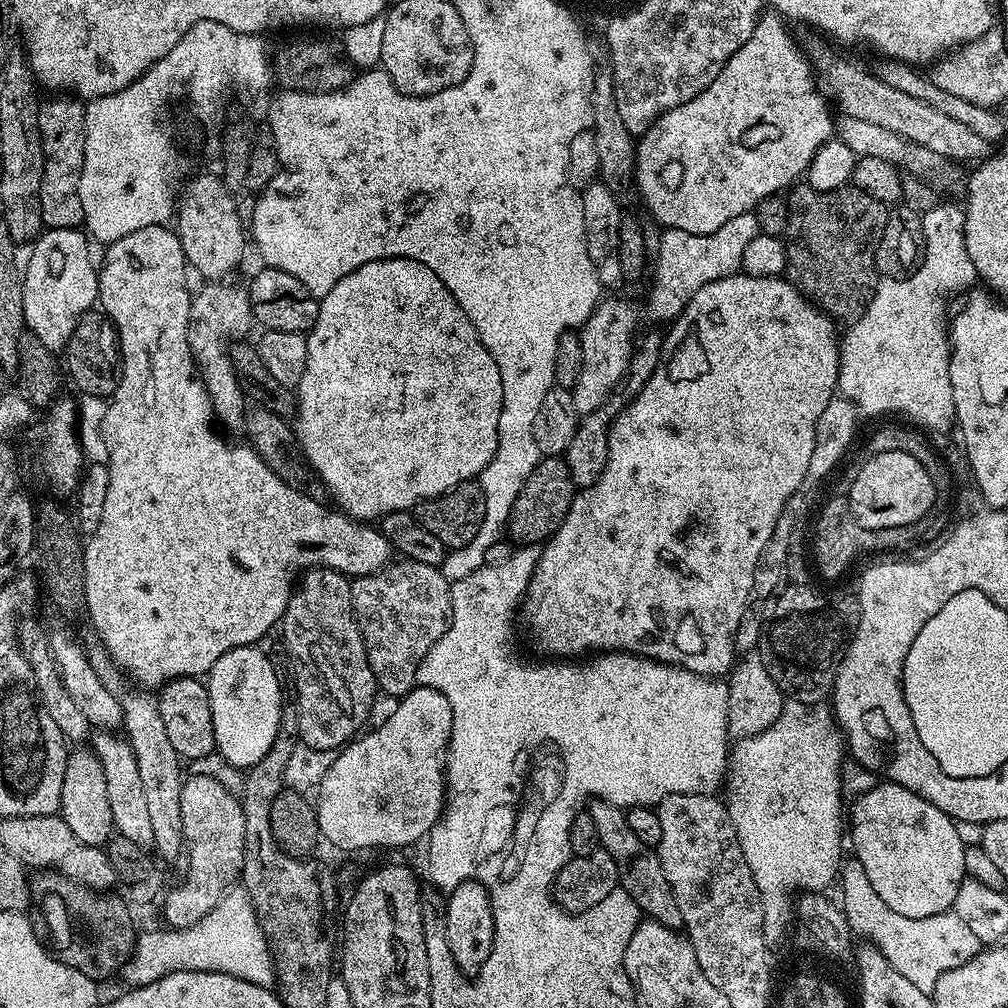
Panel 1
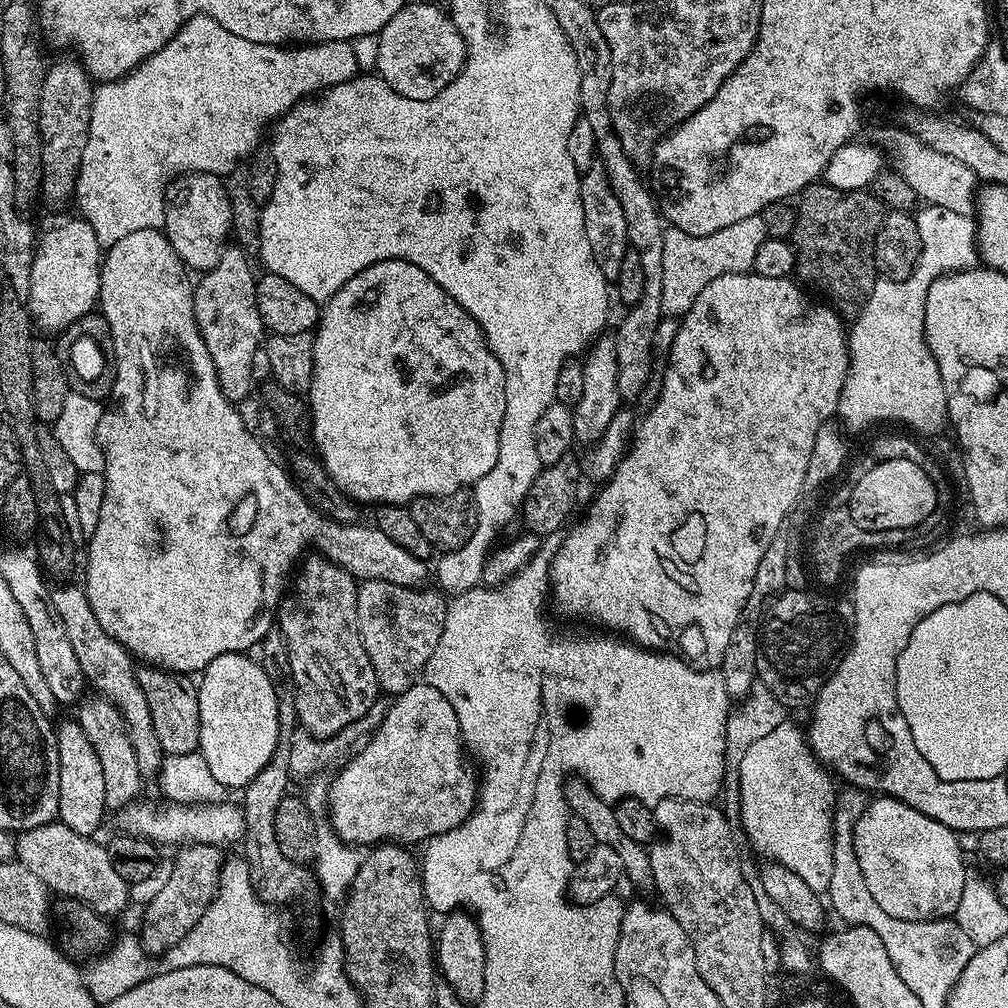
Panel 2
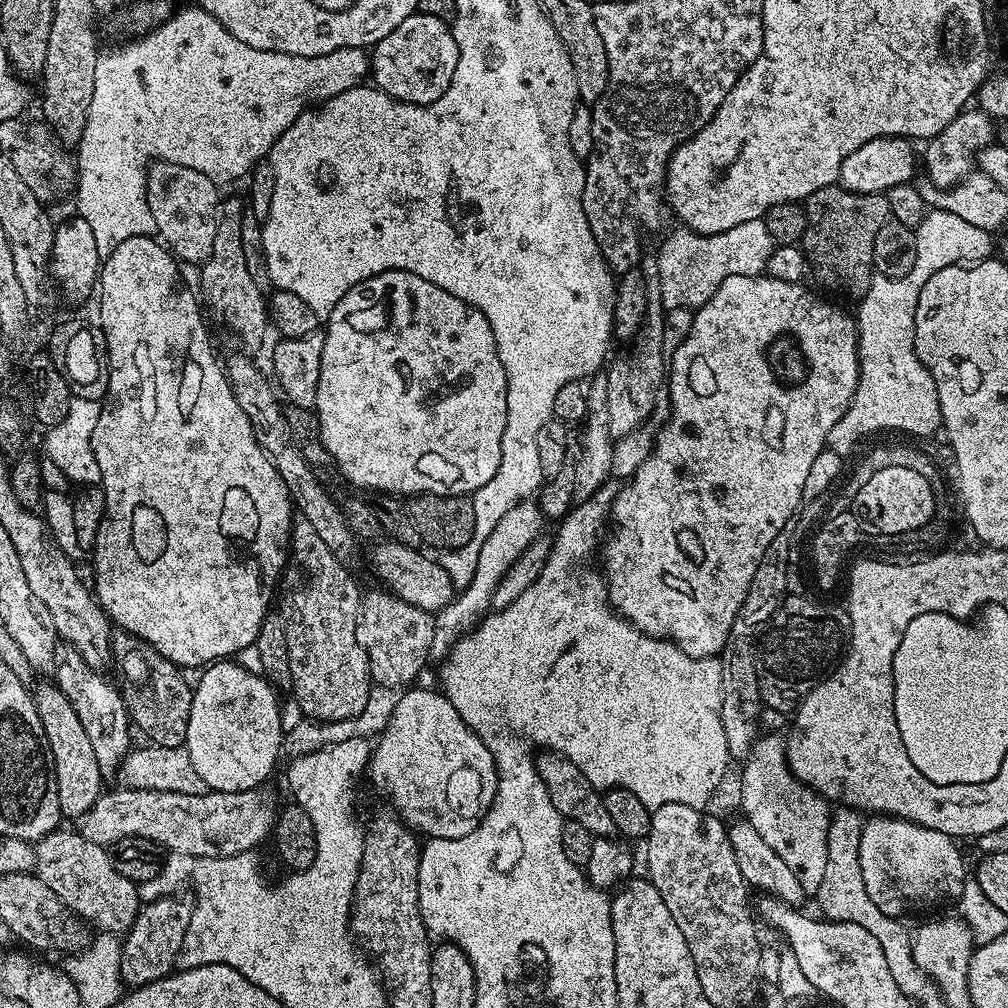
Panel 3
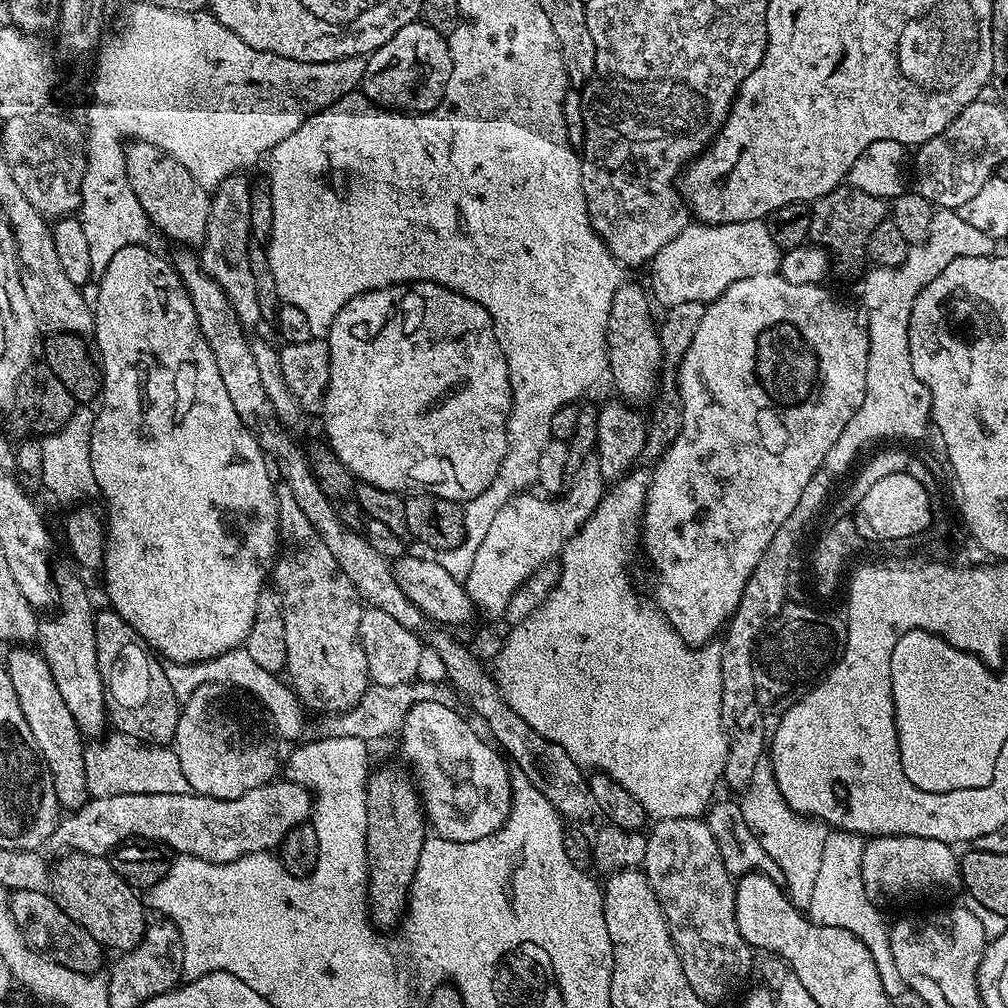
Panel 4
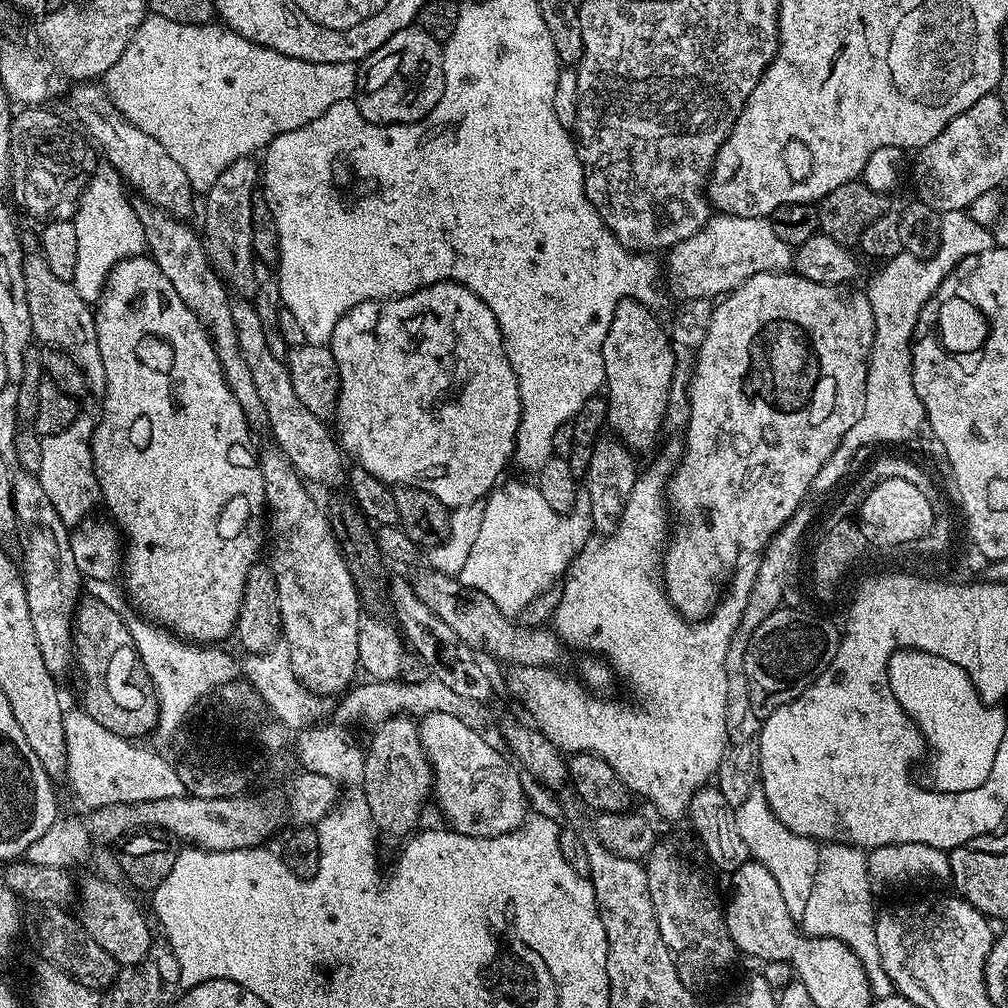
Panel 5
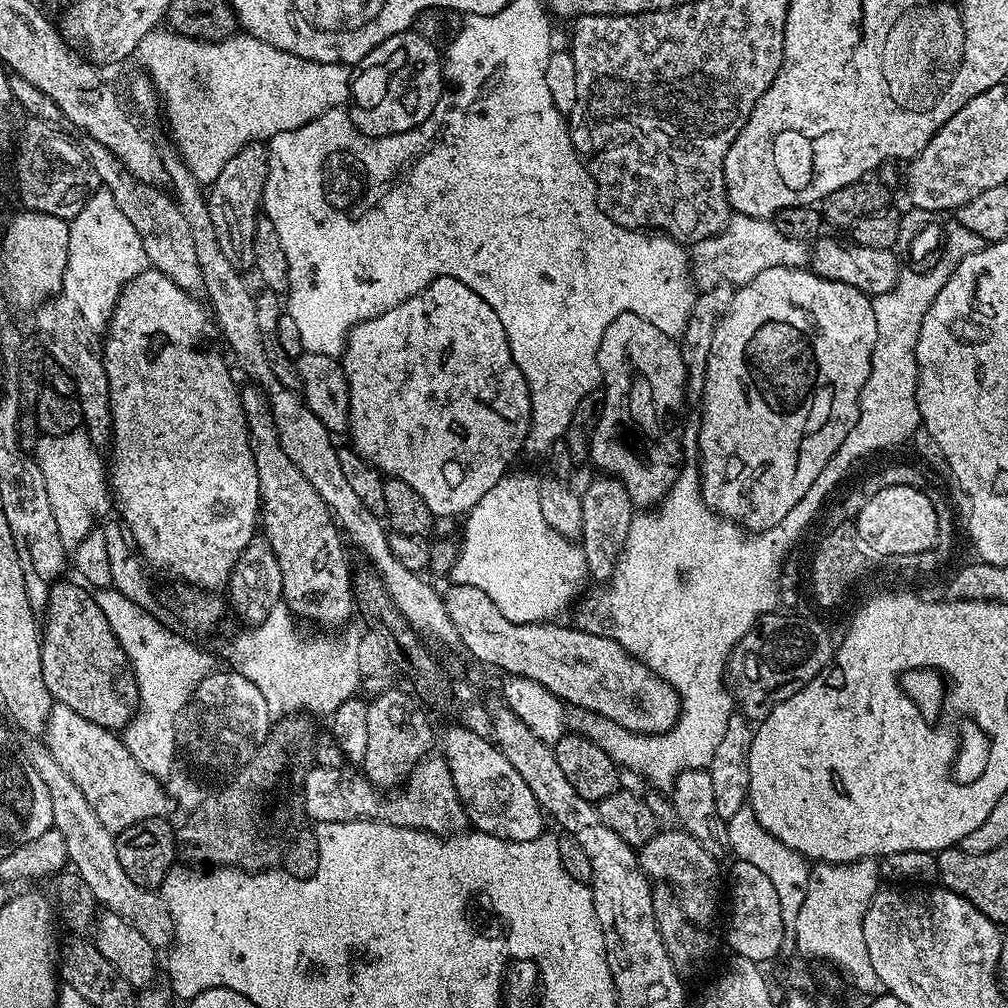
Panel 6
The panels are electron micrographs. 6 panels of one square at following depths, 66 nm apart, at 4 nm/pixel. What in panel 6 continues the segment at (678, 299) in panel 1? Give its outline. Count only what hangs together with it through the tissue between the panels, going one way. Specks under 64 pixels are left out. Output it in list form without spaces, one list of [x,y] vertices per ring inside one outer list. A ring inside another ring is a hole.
[[[733,215],[728,225],[718,234],[691,245],[690,271],[697,289],[717,288],[720,284],[739,286],[749,284],[762,270],[774,270],[774,266],[803,268],[809,263],[808,244],[794,238],[786,238],[774,226],[771,219],[759,216]]]

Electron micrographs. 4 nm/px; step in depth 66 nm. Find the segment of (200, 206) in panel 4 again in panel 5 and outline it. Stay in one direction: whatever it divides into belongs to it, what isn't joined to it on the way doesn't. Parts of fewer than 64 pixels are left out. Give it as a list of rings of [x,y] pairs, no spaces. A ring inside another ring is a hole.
[[[80,82],[73,87],[76,89],[72,92],[72,112],[80,119],[81,126],[85,128],[83,131],[93,141],[96,139],[100,143],[100,148],[108,159],[105,161],[120,173],[129,189],[137,188],[143,199],[174,217],[188,218],[192,212],[194,193],[190,178],[186,178],[184,165],[174,162],[172,153],[166,150],[166,146],[162,146],[162,142],[150,138],[146,130],[138,130],[138,126],[131,124],[116,109],[107,91],[98,85],[96,82]]]

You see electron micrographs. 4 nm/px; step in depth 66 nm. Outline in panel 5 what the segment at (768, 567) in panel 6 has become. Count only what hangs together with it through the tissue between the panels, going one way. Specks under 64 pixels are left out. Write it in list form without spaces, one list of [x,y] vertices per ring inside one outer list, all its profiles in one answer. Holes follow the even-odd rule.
[[[999,191],[987,192],[974,198],[972,205],[963,212],[940,213],[940,241],[938,250],[934,250],[932,256],[919,260],[914,254],[898,254],[892,260],[883,261],[879,265],[880,273],[873,278],[872,285],[866,288],[868,301],[874,310],[874,342],[872,343],[872,353],[868,356],[864,409],[858,422],[854,422],[854,426],[850,426],[850,430],[846,430],[846,438],[842,438],[838,450],[834,450],[834,454],[828,459],[826,466],[822,466],[822,470],[818,470],[817,480],[820,488],[834,484],[833,479],[839,472],[844,471],[842,465],[845,464],[850,452],[859,448],[877,446],[879,442],[886,439],[910,439],[921,431],[919,430],[920,424],[922,428],[925,423],[924,407],[914,390],[914,378],[912,377],[912,335],[916,329],[918,314],[922,314],[922,306],[926,306],[926,302],[936,293],[941,282],[964,261],[965,256],[982,254],[994,247],[994,232],[989,226],[995,225],[1000,217],[1002,207],[1000,195]],[[648,468],[637,475],[634,482],[634,490],[630,490],[626,506],[620,515],[620,522],[607,533],[603,538],[592,538],[584,549],[573,558],[568,567],[566,575],[563,577],[564,593],[560,596],[560,601],[556,604],[556,613],[550,621],[551,627],[565,645],[572,648],[581,648],[584,654],[599,654],[603,659],[612,665],[613,673],[620,676],[626,683],[632,684],[632,688],[641,696],[640,704],[644,708],[623,708],[620,704],[615,704],[612,700],[599,700],[599,695],[593,694],[579,679],[567,680],[564,676],[559,676],[556,670],[551,667],[546,668],[522,668],[517,667],[512,676],[512,692],[524,703],[524,708],[533,716],[535,727],[544,733],[545,738],[559,748],[565,754],[575,754],[578,752],[593,752],[598,758],[602,758],[622,778],[622,782],[627,786],[629,792],[640,796],[644,800],[649,800],[662,815],[668,820],[676,820],[679,816],[683,817],[687,813],[692,796],[700,788],[709,783],[706,778],[708,772],[708,740],[720,740],[720,728],[726,728],[726,654],[730,650],[730,642],[742,622],[744,604],[748,600],[750,591],[749,585],[740,580],[732,584],[732,593],[725,595],[712,609],[712,615],[699,621],[692,622],[685,620],[680,615],[680,611],[668,602],[668,594],[664,591],[662,579],[662,557],[666,551],[666,537],[670,532],[670,516],[666,511],[666,480],[660,477],[660,472],[656,468]]]

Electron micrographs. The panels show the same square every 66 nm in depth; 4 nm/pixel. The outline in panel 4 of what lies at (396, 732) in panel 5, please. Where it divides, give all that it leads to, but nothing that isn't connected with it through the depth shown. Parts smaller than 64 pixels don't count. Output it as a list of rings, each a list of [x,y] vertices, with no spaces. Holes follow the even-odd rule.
[[[378,767],[368,778],[368,789],[366,790],[366,854],[368,855],[368,911],[375,927],[380,930],[388,930],[391,924],[399,925],[402,917],[405,915],[408,906],[408,894],[414,882],[414,874],[418,868],[418,858],[422,856],[422,846],[426,839],[426,817],[424,814],[424,805],[420,802],[420,794],[416,786],[415,779],[407,771],[400,768],[380,768]]]

